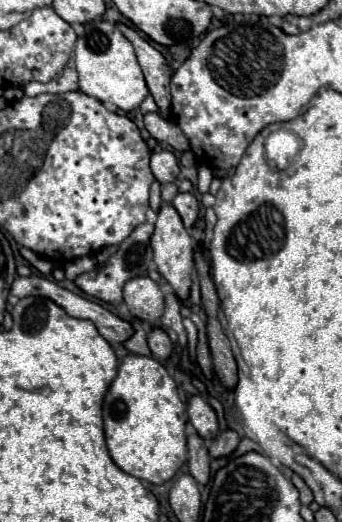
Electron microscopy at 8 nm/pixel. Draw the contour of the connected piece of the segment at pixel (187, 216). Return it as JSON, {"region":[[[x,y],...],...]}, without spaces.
{"region":[[[187,192],[187,194],[177,194],[173,198],[173,208],[179,212],[185,228],[191,228],[193,222],[197,220],[197,212],[199,212],[199,204],[197,204],[197,198]]]}

